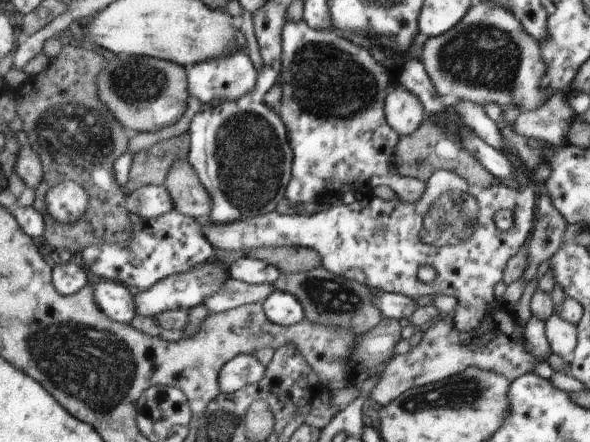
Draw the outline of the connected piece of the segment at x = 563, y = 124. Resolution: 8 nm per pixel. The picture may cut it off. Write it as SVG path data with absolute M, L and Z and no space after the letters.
M553 95L541 105L527 110L525 114L519 114L512 123L512 128L521 137L562 146L567 144L566 135L574 115L563 96Z

